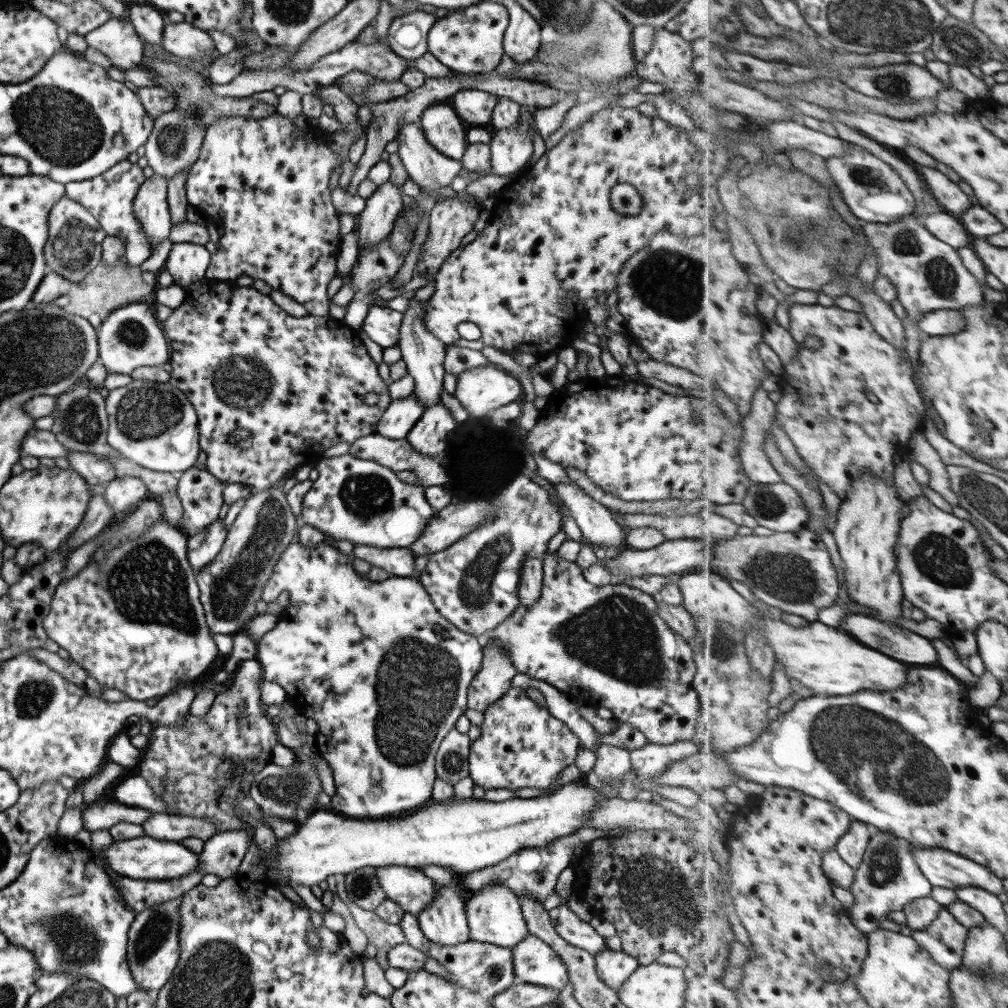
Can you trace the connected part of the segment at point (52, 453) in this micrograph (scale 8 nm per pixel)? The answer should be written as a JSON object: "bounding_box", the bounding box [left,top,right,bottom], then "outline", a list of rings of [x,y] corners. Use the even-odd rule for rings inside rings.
{"bounding_box":[21,427,68,458],"outline":[[[34,427],[21,444],[21,456],[35,456],[36,458],[67,458],[68,448],[58,442],[52,431]]]}

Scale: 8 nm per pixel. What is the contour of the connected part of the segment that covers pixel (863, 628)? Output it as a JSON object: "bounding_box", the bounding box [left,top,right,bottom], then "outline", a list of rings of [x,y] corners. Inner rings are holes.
{"bounding_box":[842,613,941,666],"outline":[[[861,613],[848,616],[848,620],[844,620],[842,628],[848,630],[850,634],[854,634],[860,642],[868,644],[870,648],[876,648],[876,650],[880,650],[880,652],[884,652],[888,656],[896,656],[896,660],[904,660],[904,662],[918,664],[918,666],[940,666],[941,664],[940,653],[935,647],[934,640],[924,638],[924,636],[912,632],[912,630],[892,626],[875,617],[862,615]]]}

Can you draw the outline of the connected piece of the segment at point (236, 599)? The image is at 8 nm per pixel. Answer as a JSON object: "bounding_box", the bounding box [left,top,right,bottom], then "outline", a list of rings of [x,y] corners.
{"bounding_box":[195,486,300,635],"outline":[[[282,486],[250,493],[246,497],[245,505],[240,511],[236,511],[236,514],[237,517],[227,530],[227,537],[218,556],[206,568],[202,568],[198,574],[195,574],[195,580],[200,590],[200,602],[205,610],[205,620],[212,634],[234,635],[244,629],[246,623],[258,615],[256,603],[261,601],[262,587],[268,583],[268,579],[272,576],[272,569],[276,567],[282,553],[298,536],[297,531],[300,527],[296,515],[288,504],[287,494],[282,491]]]}

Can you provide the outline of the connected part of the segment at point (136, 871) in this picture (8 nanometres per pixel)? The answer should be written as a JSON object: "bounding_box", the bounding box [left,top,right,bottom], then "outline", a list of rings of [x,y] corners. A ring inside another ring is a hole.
{"bounding_box":[103,836,201,880],"outline":[[[144,836],[140,838],[132,838],[131,840],[113,841],[111,846],[103,853],[106,864],[112,868],[114,872],[122,877],[128,877],[134,880],[172,880],[180,879],[195,872],[201,865],[201,856],[194,853],[182,842],[158,840]]]}

